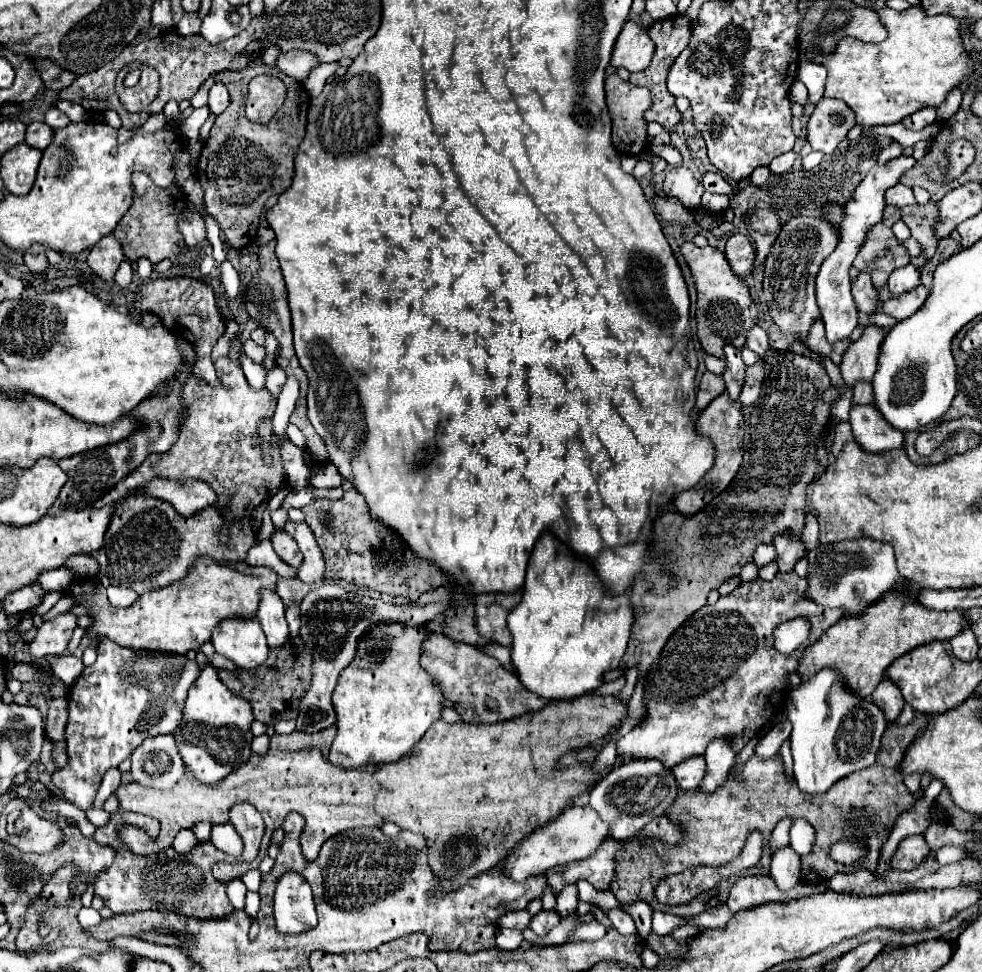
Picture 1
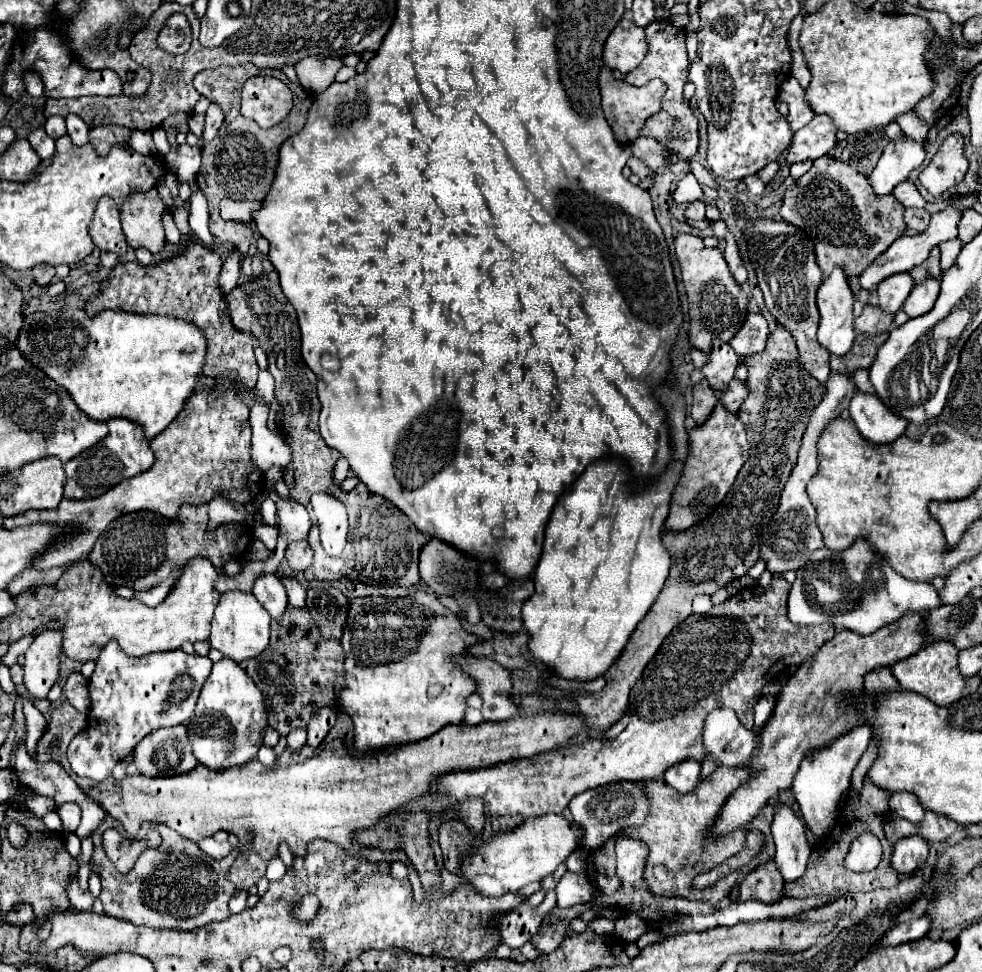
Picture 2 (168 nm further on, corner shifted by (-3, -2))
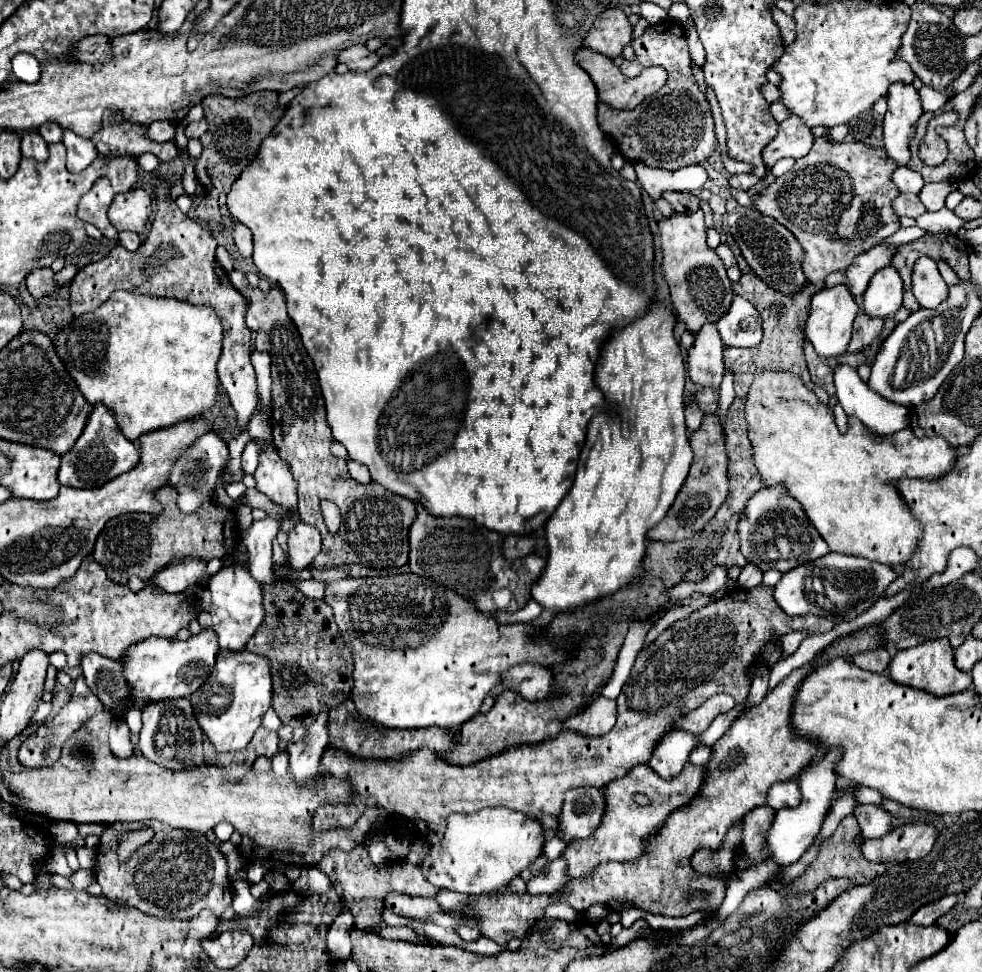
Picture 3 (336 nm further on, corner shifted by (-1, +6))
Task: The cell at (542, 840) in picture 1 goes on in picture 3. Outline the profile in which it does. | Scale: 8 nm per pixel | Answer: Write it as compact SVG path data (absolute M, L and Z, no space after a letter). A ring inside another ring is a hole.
M484 808L476 814L450 814L440 846L430 846L420 870L436 888L478 896L506 888L514 876L542 854L542 844L544 832L540 824L522 812Z

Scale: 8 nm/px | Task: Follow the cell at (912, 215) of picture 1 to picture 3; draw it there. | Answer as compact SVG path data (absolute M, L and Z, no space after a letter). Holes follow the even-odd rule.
M898 194L894 198L894 204L892 204L894 212L898 216L910 216L910 218L918 218L920 214L926 212L924 204L920 202L918 194Z

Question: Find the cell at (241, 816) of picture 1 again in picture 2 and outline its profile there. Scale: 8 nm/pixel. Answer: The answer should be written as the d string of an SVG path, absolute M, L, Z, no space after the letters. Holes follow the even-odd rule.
M96 830L92 860L100 866L100 900L108 916L116 916L140 926L182 930L194 930L210 922L226 920L230 916L228 900L232 898L232 886L226 880L226 872L236 856L240 856L240 846L236 850L232 848L226 858L216 860L212 856L206 856L194 842L170 830L170 840L164 840L164 844L156 850L144 852L144 856L136 860L134 868L128 874L118 874L100 846L100 836L102 832Z

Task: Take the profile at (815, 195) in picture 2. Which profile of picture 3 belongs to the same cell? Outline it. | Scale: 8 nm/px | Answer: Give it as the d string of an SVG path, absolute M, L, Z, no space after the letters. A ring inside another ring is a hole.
M820 136L814 138L812 150L804 158L796 160L788 174L776 178L760 192L754 206L760 210L760 214L772 216L778 224L796 236L804 250L802 272L806 280L810 280L820 290L824 288L824 278L830 272L846 270L858 254L882 244L884 238L892 236L900 228L898 216L892 210L892 200L898 196L898 188L892 182L896 168L896 164L886 160L886 152L882 152L882 148L870 148L862 142L830 142Z

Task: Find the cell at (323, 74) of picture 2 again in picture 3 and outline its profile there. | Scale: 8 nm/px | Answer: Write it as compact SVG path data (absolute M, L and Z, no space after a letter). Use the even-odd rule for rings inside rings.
M358 44L358 46L350 46L350 48L344 48L338 56L340 62L344 62L350 70L370 70L374 68L378 62L380 62L380 56L370 52L366 46Z

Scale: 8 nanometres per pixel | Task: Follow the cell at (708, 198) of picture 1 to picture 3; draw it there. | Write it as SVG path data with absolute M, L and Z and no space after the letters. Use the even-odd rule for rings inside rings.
M674 212L670 218L662 218L658 228L662 236L662 274L670 286L672 306L678 312L678 320L682 320L690 332L698 332L708 322L718 322L720 316L730 308L734 292L722 260L706 244L704 212Z

